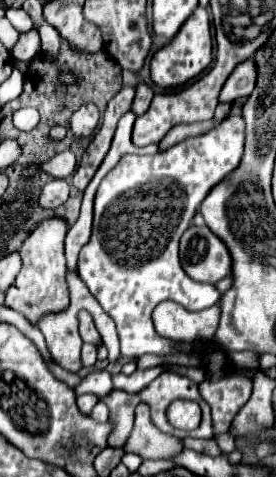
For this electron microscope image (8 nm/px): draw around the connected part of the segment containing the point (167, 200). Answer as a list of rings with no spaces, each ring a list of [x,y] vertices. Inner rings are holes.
[[[227,115],[221,125],[215,129],[199,135],[189,137],[175,147],[157,153],[157,155],[125,155],[115,169],[107,173],[101,181],[97,197],[95,197],[95,227],[87,247],[81,249],[79,255],[79,277],[91,291],[91,295],[99,301],[105,313],[115,321],[119,341],[121,341],[121,355],[127,359],[137,359],[145,353],[155,355],[173,355],[177,353],[175,341],[159,337],[151,313],[161,301],[175,301],[183,305],[187,311],[201,311],[215,305],[221,293],[209,283],[197,283],[187,277],[179,263],[179,239],[183,231],[191,225],[193,215],[197,213],[201,201],[207,197],[213,185],[217,185],[227,173],[231,173],[243,155],[243,141],[245,141],[245,123],[241,115]]]

